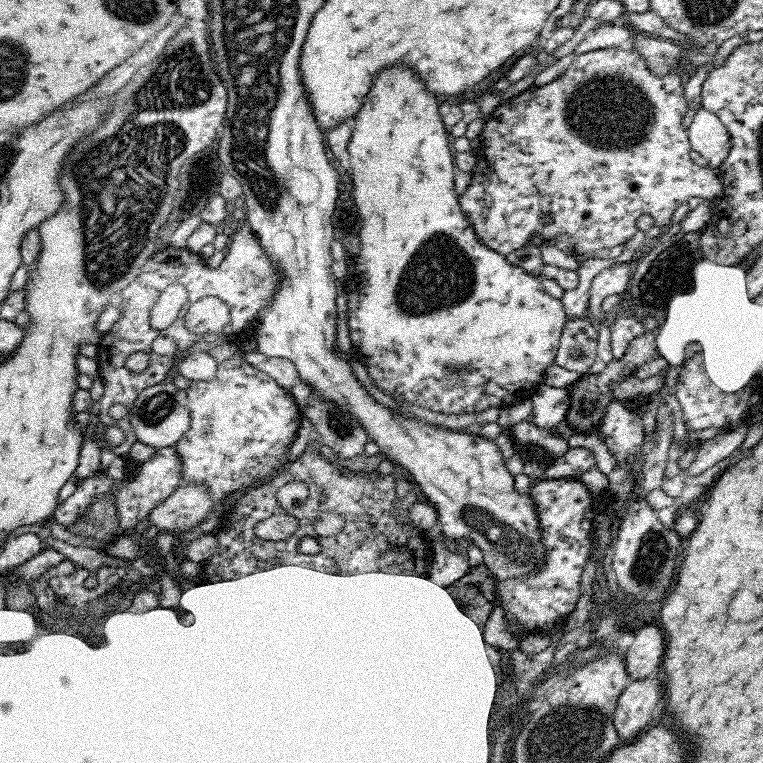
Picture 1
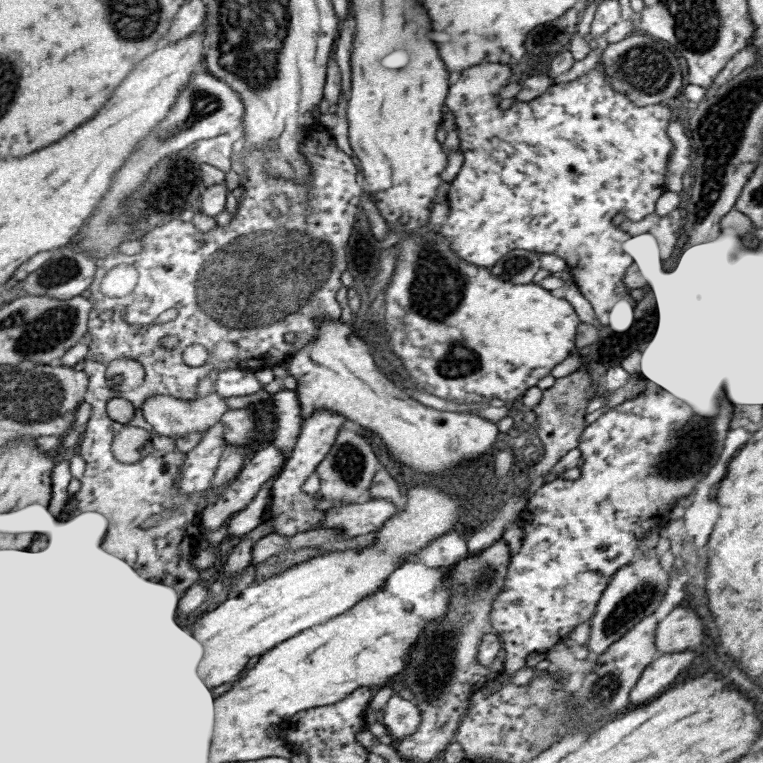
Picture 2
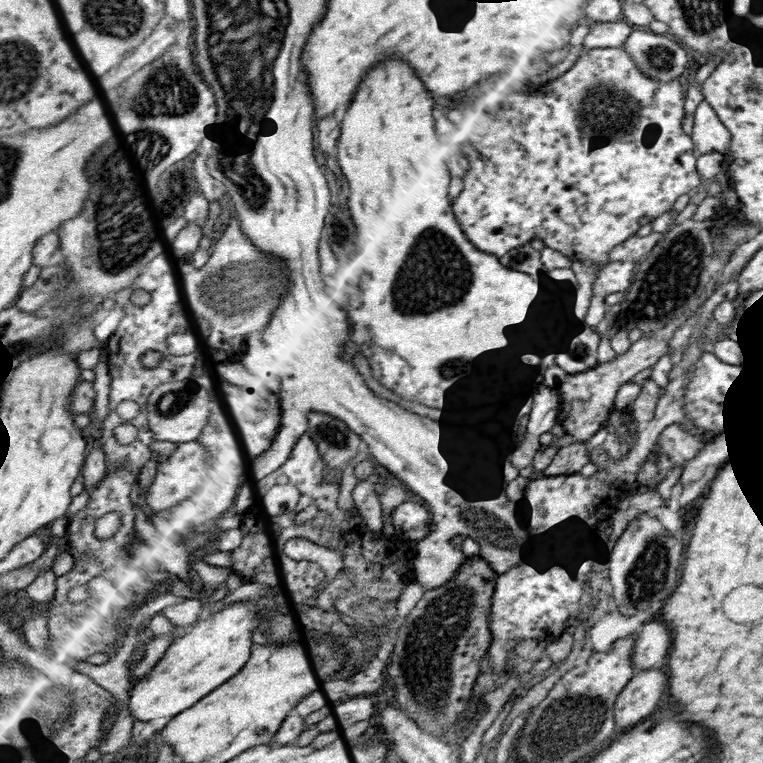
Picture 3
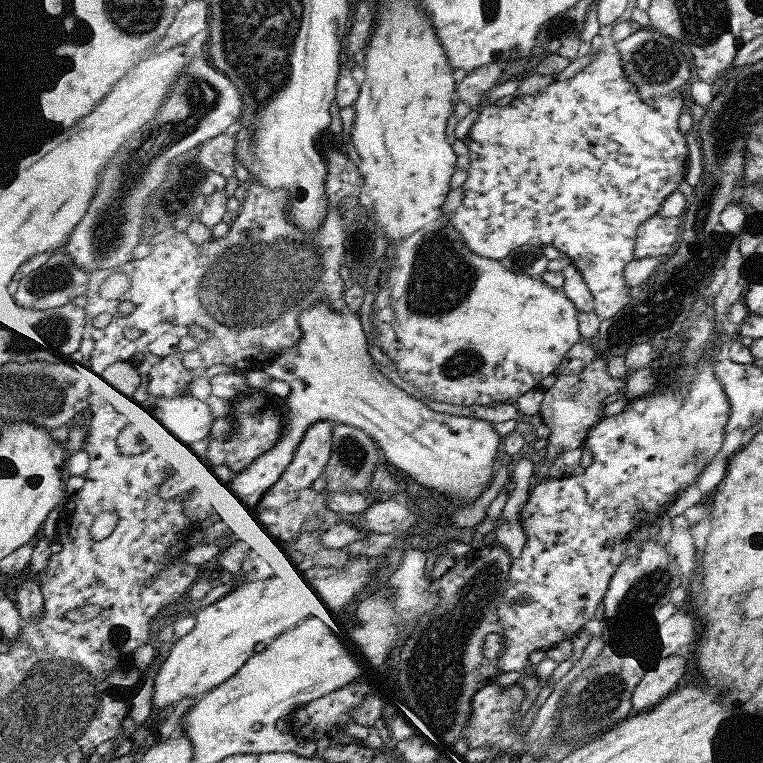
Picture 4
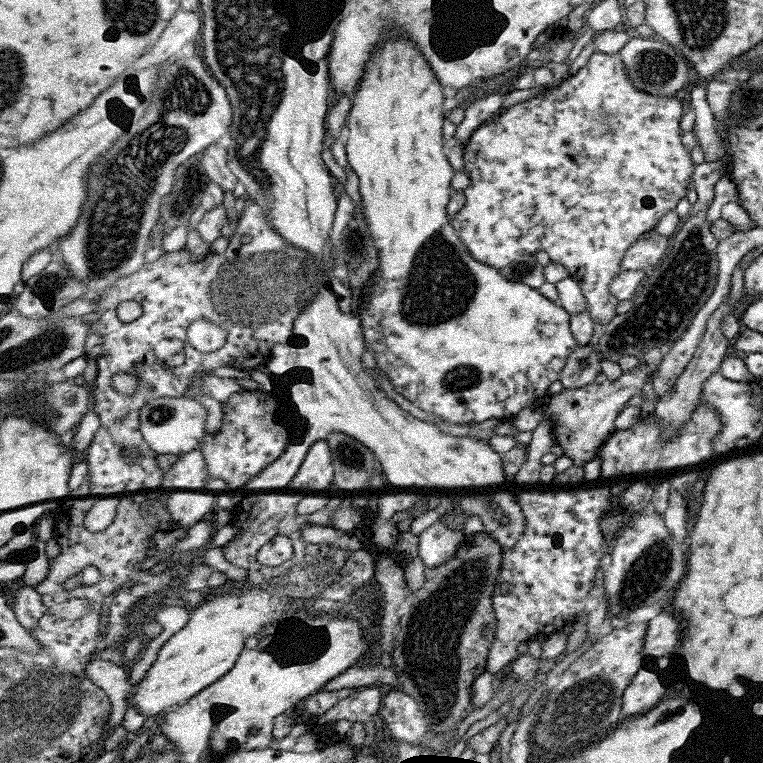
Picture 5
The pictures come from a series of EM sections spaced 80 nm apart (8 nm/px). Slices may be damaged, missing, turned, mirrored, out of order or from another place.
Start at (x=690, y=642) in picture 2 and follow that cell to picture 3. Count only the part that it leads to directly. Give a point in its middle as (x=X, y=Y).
(x=652, y=649)

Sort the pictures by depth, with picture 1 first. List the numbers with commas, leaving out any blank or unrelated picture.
1, 3, 5, 4, 2

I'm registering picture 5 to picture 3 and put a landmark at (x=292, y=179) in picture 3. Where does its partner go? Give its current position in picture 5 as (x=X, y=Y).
(x=303, y=179)

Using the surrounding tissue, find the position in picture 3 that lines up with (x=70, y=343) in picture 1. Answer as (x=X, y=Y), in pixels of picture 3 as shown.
(x=81, y=341)

